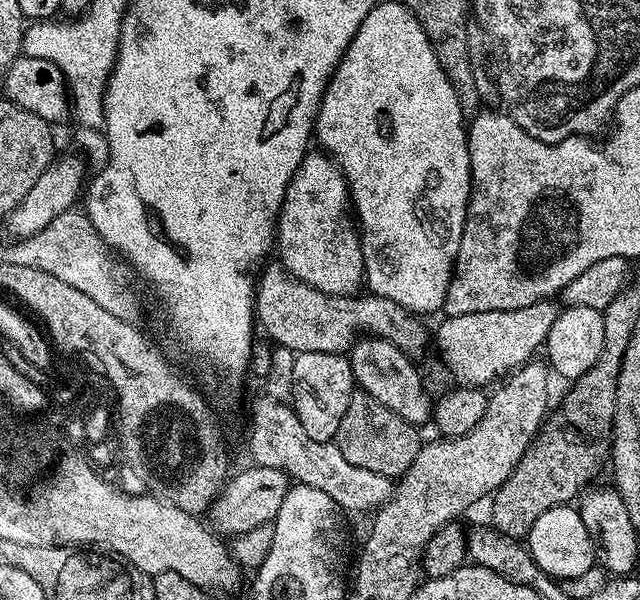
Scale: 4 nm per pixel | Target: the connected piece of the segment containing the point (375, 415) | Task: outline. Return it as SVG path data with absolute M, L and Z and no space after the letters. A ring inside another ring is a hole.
M356 391L350 399L350 407L346 407L346 415L342 415L342 423L338 423L334 444L346 460L354 463L354 467L366 467L366 471L398 479L408 470L410 463L414 463L420 450L422 438L416 433L419 433L417 426L394 415L390 407L382 407L374 395Z

